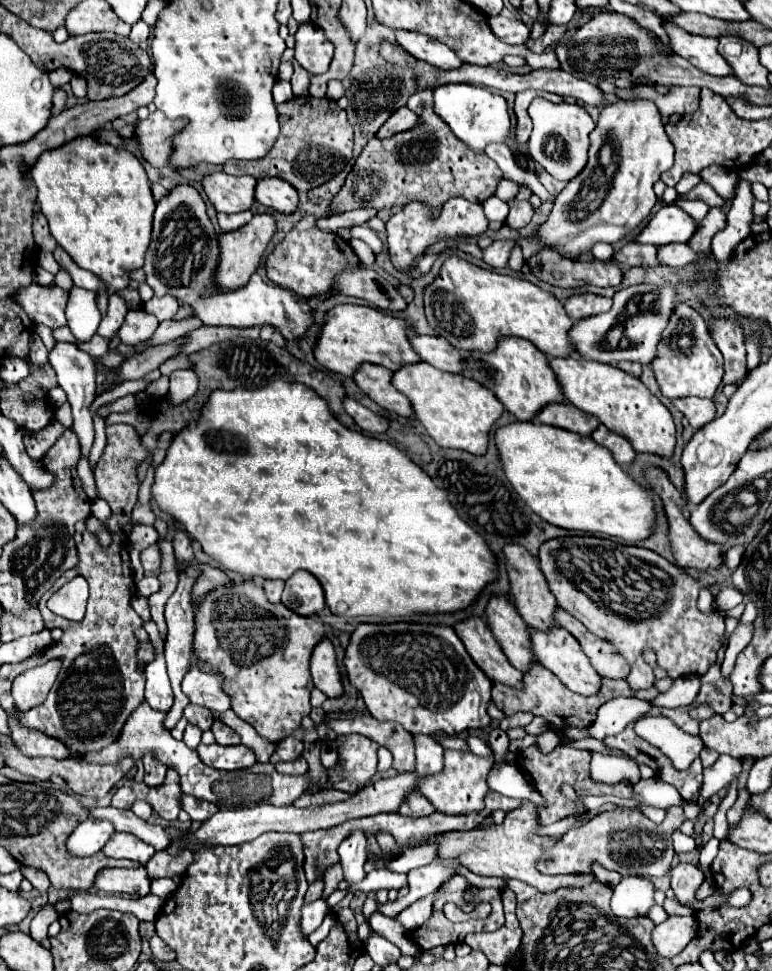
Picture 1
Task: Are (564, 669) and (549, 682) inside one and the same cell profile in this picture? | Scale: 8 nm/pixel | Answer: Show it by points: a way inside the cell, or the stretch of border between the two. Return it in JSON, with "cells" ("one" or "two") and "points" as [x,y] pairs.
{"cells":"two","points":[[536,660],[547,667],[549,671],[555,673],[564,683],[564,686],[584,696],[598,694],[602,688],[602,680]]}

